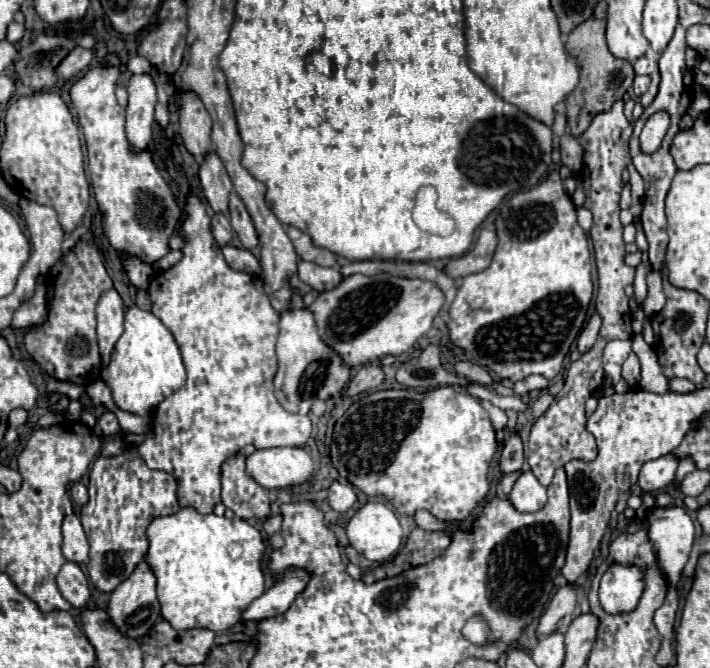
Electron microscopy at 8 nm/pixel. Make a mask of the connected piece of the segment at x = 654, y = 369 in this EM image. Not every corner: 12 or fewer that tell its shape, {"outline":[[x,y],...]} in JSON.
{"outline":[[642,334],[632,337],[639,358],[640,387],[658,395],[670,391],[656,351]]}

